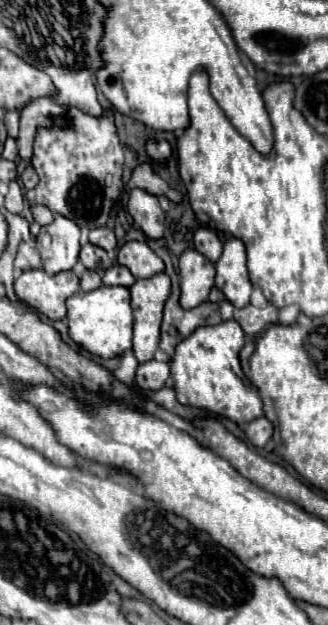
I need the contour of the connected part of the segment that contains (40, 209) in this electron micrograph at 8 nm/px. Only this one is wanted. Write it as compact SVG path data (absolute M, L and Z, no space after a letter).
M31 206L31 212L33 212L35 222L39 222L41 226L53 222L53 212L49 208L45 208L45 206Z

